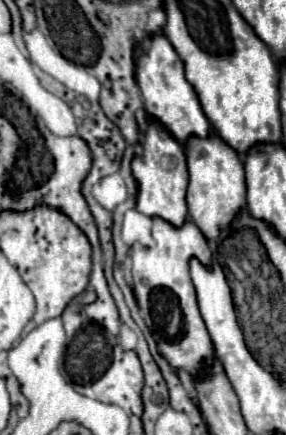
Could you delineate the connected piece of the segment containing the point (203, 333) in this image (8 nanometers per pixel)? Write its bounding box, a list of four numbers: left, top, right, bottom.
[132,217,214,377]

